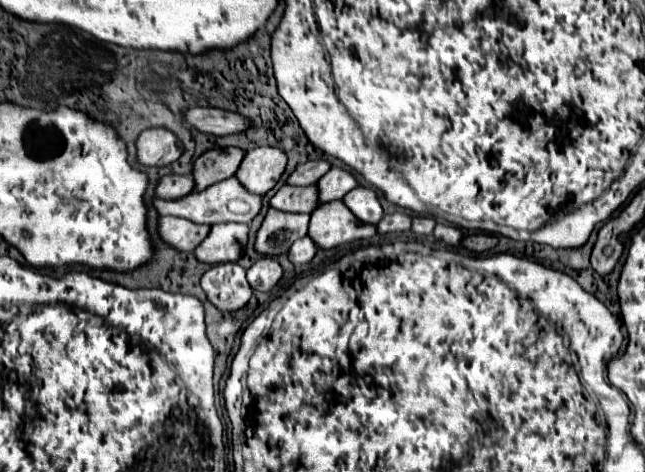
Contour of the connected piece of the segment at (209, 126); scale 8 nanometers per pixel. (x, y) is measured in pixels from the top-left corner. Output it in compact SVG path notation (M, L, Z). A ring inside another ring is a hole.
M195 107L185 111L185 121L211 135L231 135L231 133L243 133L251 127L251 121L243 117L241 113L225 111L225 109L205 109L205 107Z

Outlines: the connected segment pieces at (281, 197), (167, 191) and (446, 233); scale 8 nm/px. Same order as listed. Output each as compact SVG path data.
M283 185L271 199L271 207L289 213L313 213L317 205L319 205L317 185L309 185L309 187Z
M167 175L161 179L159 187L157 187L157 195L163 199L179 199L185 197L187 193L193 193L195 189L195 181L191 175Z
M439 223L439 225L435 227L433 235L435 235L437 239L445 241L447 245L461 245L461 241L463 241L463 237L465 237L461 229L457 229L457 227L453 227L453 225L445 225L445 223Z

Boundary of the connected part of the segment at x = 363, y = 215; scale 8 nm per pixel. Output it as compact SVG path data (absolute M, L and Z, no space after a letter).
M355 187L343 197L343 203L355 213L357 219L365 223L379 223L383 217L383 207L379 203L379 197L369 187Z

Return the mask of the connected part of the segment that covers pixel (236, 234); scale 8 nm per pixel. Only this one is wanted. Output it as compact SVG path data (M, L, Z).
M221 223L213 225L209 237L195 249L199 261L215 265L239 261L249 241L249 225L245 223Z

